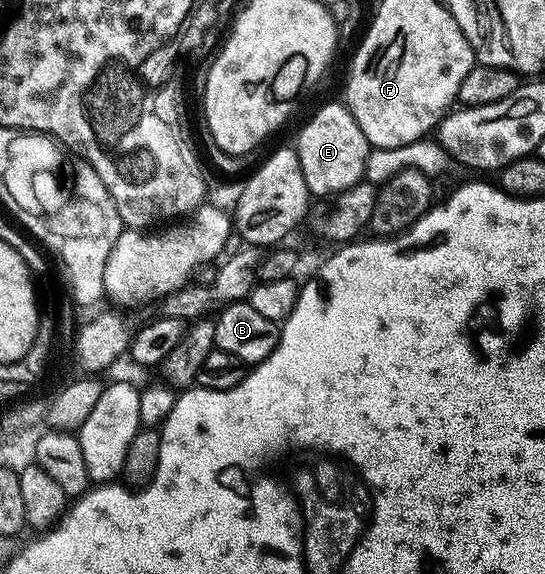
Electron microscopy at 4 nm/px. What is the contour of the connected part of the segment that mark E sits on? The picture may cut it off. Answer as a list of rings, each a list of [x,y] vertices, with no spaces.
[[[328,102],[321,110],[314,111],[312,119],[301,128],[294,141],[296,155],[302,164],[302,176],[306,176],[306,188],[312,196],[340,194],[365,181],[364,169],[370,151],[368,141],[347,105],[337,102]]]

